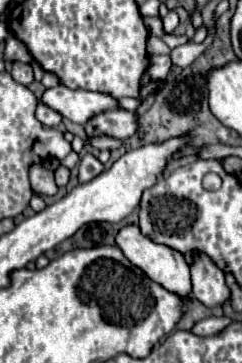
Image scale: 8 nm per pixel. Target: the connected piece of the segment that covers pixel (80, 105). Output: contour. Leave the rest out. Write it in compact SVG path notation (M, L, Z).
M65 85L45 89L41 103L45 103L47 107L61 113L65 119L79 123L79 125L87 123L89 117L93 117L101 111L117 109L117 101L111 95L91 93L91 91L81 91L81 89L73 91Z

